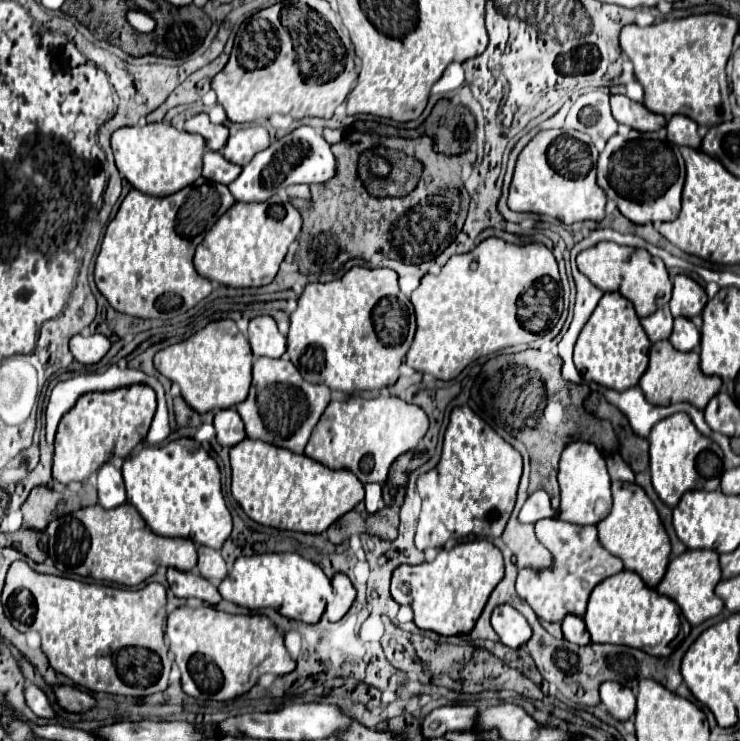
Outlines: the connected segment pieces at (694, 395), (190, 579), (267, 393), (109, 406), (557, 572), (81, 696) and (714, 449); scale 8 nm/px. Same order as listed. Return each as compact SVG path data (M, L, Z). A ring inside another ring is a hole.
M669 340L655 342L649 352L649 368L639 380L639 386L645 398L655 406L669 406L675 402L689 402L695 408L703 410L705 404L719 392L721 378L705 376L699 368L699 354L697 352L679 352L671 346Z
M169 568L167 582L169 582L169 588L175 592L175 596L179 596L179 598L195 596L213 606L221 600L217 588L209 580L199 576L197 572L179 572L175 568Z
M281 356L277 360L259 358L253 364L253 382L249 396L241 404L237 404L235 410L245 422L247 438L263 440L267 444L287 448L295 454L303 454L303 448L329 400L331 390L323 384L319 386L305 382L287 356Z
M127 386L111 392L83 394L57 428L53 480L61 484L83 482L89 478L89 474L97 472L101 464L111 460L125 460L131 450L145 440L155 406L155 392L149 386Z
M543 518L535 522L535 536L553 554L553 568L541 572L529 568L521 570L515 588L517 594L533 608L533 612L541 620L561 622L567 614L583 616L591 590L605 578L623 570L623 562L617 556L609 554L597 542L595 526L569 524L557 518Z
M65 684L53 686L53 694L57 698L57 704L69 712L81 712L95 706L95 700L87 692L81 692L75 686L65 686Z
M677 412L665 420L661 420L651 436L651 482L659 498L669 506L675 508L679 498L687 490L717 490L721 484L723 474L723 452L721 448L697 432L693 422L685 412Z

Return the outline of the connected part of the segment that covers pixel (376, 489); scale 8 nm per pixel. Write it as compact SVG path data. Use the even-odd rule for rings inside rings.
M365 484L365 508L369 514L377 512L381 506L381 484Z

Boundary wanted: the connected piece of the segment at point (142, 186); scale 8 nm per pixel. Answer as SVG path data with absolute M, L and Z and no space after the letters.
M155 122L115 130L111 136L111 148L119 174L135 190L153 196L167 196L193 184L201 176L201 156L205 152L205 140L199 134L179 132L167 122Z

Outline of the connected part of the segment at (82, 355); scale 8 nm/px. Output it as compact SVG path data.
M77 334L69 342L69 350L71 350L73 358L81 364L99 362L107 354L109 346L111 346L111 342L103 334L91 334L91 336Z

